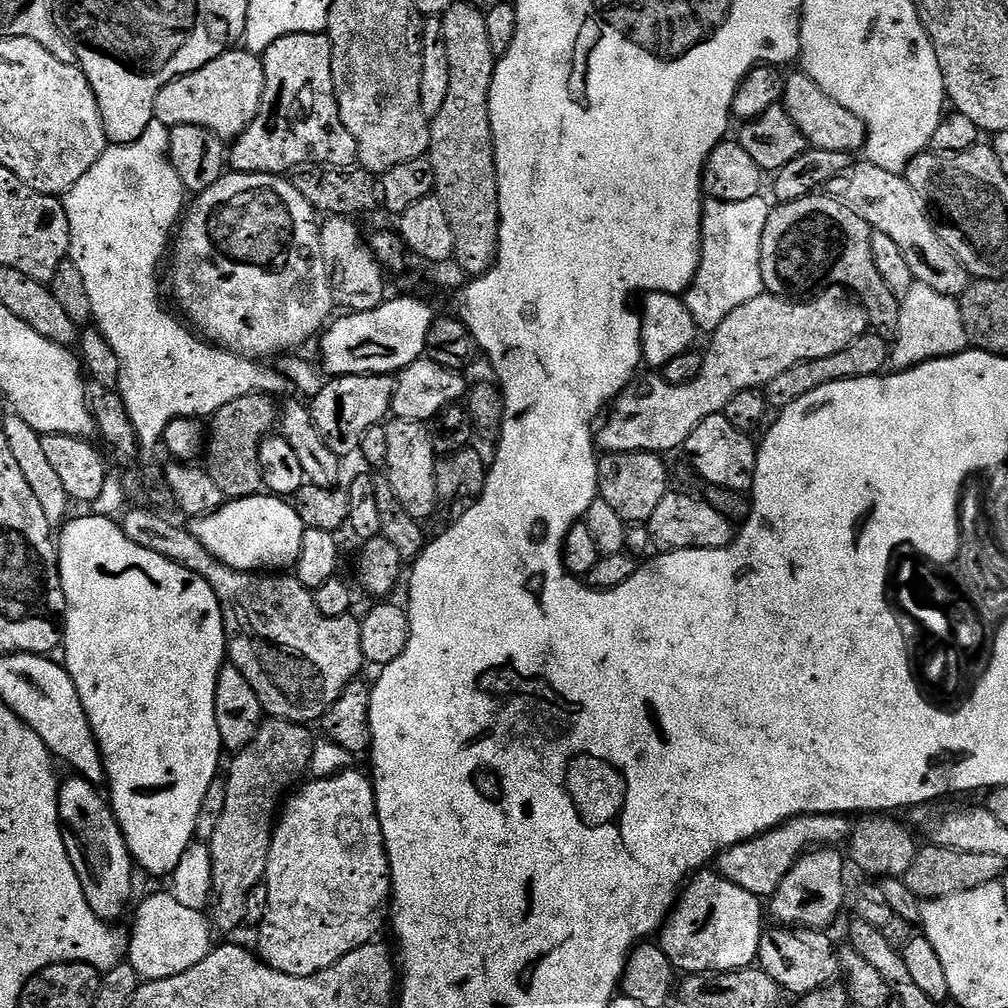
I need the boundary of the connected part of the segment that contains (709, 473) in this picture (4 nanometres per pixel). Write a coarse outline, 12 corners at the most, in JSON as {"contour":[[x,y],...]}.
{"contour":[[724,415],[706,418],[683,451],[708,484],[751,493],[757,441]]}

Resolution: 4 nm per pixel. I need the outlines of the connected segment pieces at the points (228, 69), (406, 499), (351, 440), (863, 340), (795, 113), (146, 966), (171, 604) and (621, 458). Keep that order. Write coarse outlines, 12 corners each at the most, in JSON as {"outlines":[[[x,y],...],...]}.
{"outlines":[[[236,46],[162,86],[155,119],[231,142],[254,122],[263,59]],[[389,419],[384,468],[406,514],[438,508],[428,424]],[[388,374],[329,379],[310,400],[341,458],[389,419]],[[857,335],[830,358],[807,360],[766,386],[787,406],[830,382],[881,375],[890,344]],[[803,70],[784,109],[811,147],[859,153],[864,123]],[[170,892],[138,908],[128,963],[143,981],[184,973],[212,924]],[[58,532],[62,663],[128,853],[171,877],[222,745],[210,582]],[[604,452],[599,499],[647,525],[670,491],[658,452]]]}

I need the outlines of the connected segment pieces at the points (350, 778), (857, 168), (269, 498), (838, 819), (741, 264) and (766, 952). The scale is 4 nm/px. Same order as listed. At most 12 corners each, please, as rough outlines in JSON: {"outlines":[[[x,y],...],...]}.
{"outlines":[[[365,773],[272,833],[258,955],[313,976],[373,943],[392,875]],[[853,162],[826,192],[958,298],[968,271],[901,173]],[[271,494],[231,499],[186,527],[240,572],[295,567],[305,529]],[[847,815],[796,816],[721,852],[718,871],[771,898],[799,856],[843,845]],[[704,200],[700,265],[682,299],[711,334],[765,295],[770,204]],[[772,927],[758,967],[799,998],[841,975],[827,931]]]}

